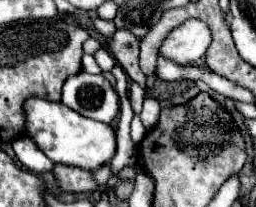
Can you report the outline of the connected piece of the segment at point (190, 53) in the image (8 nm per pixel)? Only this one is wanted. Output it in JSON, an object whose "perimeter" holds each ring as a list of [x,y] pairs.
{"perimeter":[[[185,21],[175,27],[161,43],[159,57],[169,59],[177,65],[197,63],[209,47],[209,29],[203,21]]]}

